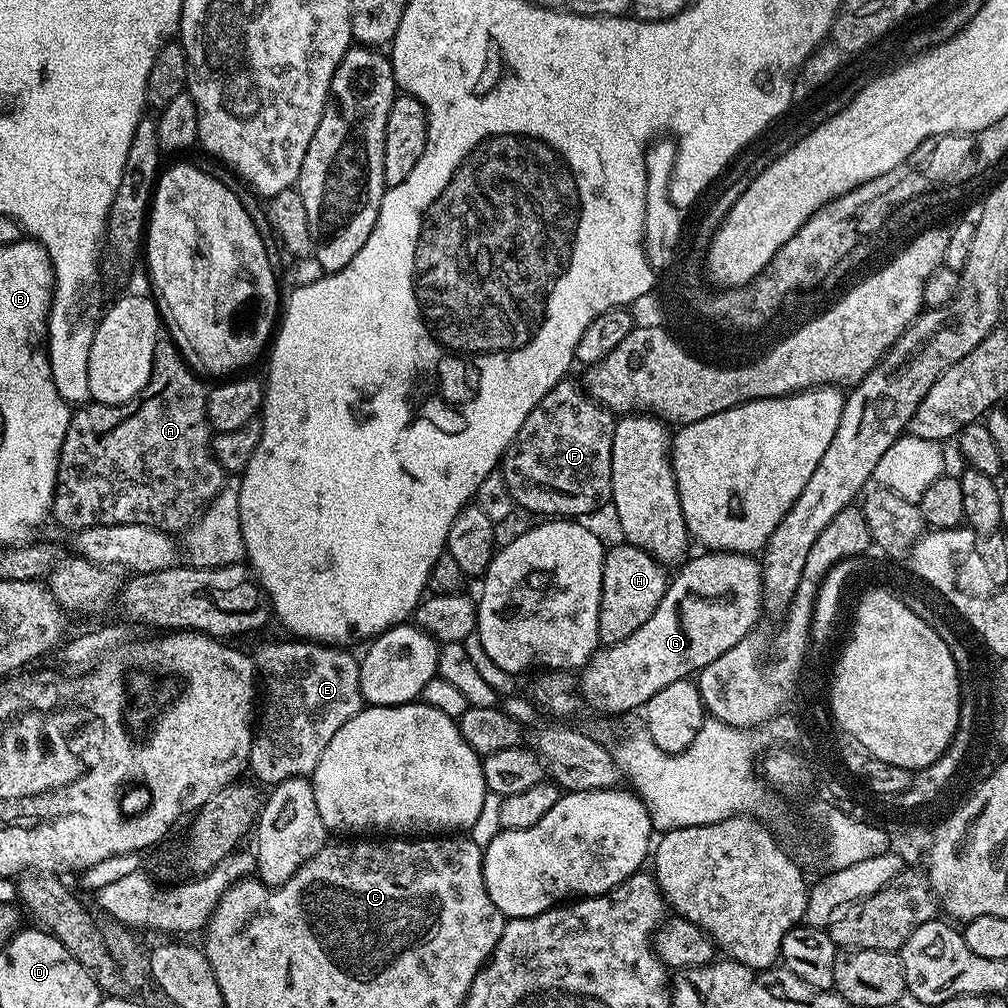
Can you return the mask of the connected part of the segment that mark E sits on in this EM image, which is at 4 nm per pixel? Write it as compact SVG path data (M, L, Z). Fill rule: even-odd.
M299 638L284 639L288 640L268 640L251 653L262 699L248 768L261 785L267 786L295 776L311 777L318 758L322 758L322 750L330 746L330 738L365 707L360 689L360 661L348 653L351 651Z

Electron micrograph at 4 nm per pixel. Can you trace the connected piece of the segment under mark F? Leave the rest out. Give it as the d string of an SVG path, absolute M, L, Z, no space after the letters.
M572 378L559 380L542 402L522 422L512 444L504 451L504 481L517 509L537 512L540 518L588 518L591 512L607 505L612 498L612 443L616 420L607 408L601 408L587 391Z

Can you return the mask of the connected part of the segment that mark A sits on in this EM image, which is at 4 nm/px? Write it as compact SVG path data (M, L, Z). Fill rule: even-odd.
M160 338L154 346L150 380L133 400L124 405L88 402L77 407L56 462L56 489L50 509L54 520L56 516L62 527L71 530L99 524L145 524L176 534L187 528L226 483L224 468L210 447L209 389L203 382L171 339Z

